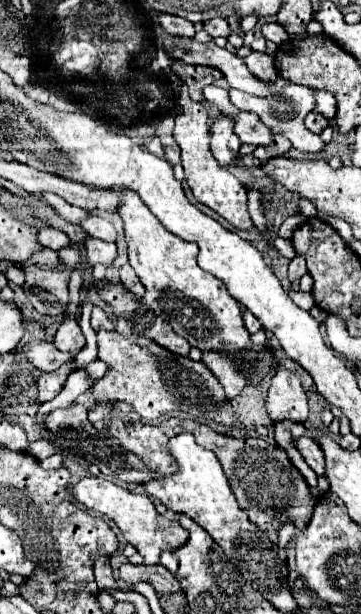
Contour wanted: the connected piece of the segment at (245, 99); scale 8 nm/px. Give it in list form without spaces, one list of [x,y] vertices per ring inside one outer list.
[[[290,84],[286,88],[286,98],[282,94],[274,94],[274,96],[266,96],[266,98],[258,98],[258,96],[250,96],[242,90],[228,90],[230,94],[230,102],[236,106],[236,108],[242,108],[246,112],[254,112],[256,116],[260,116],[260,120],[270,126],[270,130],[274,134],[282,134],[284,138],[288,138],[292,142],[292,146],[296,150],[302,150],[302,152],[318,152],[324,148],[324,142],[320,140],[318,134],[312,134],[306,126],[304,126],[304,118],[306,114],[314,108],[314,96],[312,96],[312,90],[306,88],[306,86],[298,86],[298,84]]]

